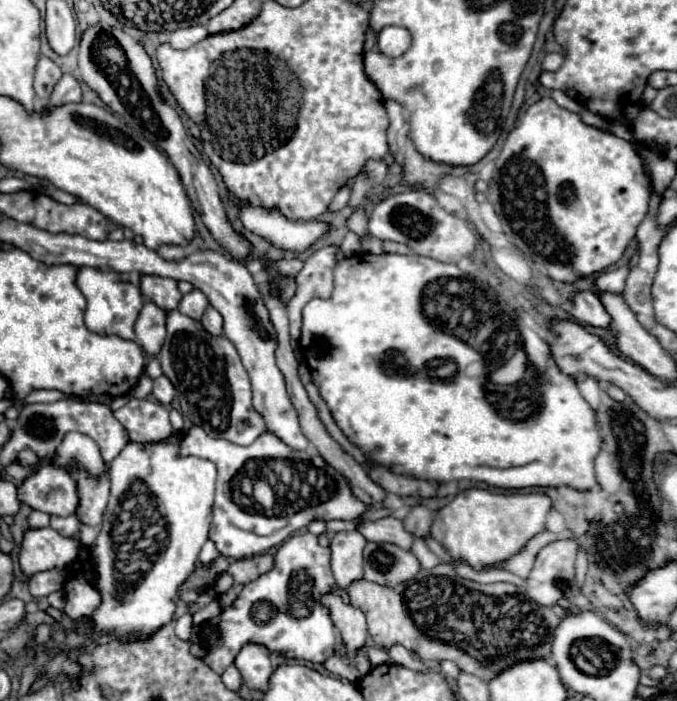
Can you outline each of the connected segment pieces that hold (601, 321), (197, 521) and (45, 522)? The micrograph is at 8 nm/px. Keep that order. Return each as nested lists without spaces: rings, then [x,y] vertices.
[[[589,290],[575,292],[575,296],[571,300],[569,314],[575,316],[577,320],[581,320],[581,322],[589,322],[589,324],[599,326],[599,328],[607,328],[609,322],[611,322],[609,314],[603,310],[597,294],[593,294]]]
[[[169,436],[163,442],[147,442],[147,444],[139,444],[139,442],[129,442],[123,452],[111,462],[111,496],[109,496],[109,504],[103,516],[103,526],[101,532],[97,536],[97,540],[91,544],[91,558],[95,562],[95,572],[97,572],[97,586],[103,590],[103,602],[101,606],[95,610],[93,614],[93,624],[95,630],[87,632],[87,636],[95,636],[101,632],[113,632],[117,634],[121,640],[129,640],[131,634],[135,634],[135,638],[145,638],[151,632],[155,632],[157,628],[161,628],[163,624],[171,622],[171,616],[175,612],[175,596],[179,592],[179,586],[189,578],[189,574],[195,570],[195,562],[197,556],[209,536],[209,526],[211,526],[211,514],[213,514],[213,490],[215,490],[215,464],[207,462],[203,458],[195,458],[195,456],[187,456],[187,458],[179,458],[179,440],[175,436]]]
[[[33,510],[29,514],[29,526],[31,528],[43,528],[43,526],[49,526],[49,516],[41,510]]]

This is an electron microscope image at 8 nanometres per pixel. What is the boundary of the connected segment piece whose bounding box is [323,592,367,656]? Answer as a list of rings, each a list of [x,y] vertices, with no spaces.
[[[337,592],[327,594],[323,598],[323,604],[329,608],[331,620],[339,628],[349,656],[353,656],[359,648],[365,648],[365,640],[367,640],[365,614],[353,604],[343,604]]]

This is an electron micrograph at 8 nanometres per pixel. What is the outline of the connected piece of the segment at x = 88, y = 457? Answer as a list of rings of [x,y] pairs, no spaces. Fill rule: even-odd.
[[[71,432],[71,434],[65,436],[63,444],[57,450],[57,458],[53,460],[53,464],[67,468],[71,472],[79,464],[83,464],[91,474],[103,472],[103,460],[101,460],[97,444],[91,438],[87,438],[85,434],[79,434],[79,432]]]

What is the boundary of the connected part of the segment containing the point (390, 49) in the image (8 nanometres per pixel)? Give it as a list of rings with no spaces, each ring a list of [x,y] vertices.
[[[387,26],[377,34],[377,46],[385,56],[401,56],[411,46],[411,34],[401,26]]]

